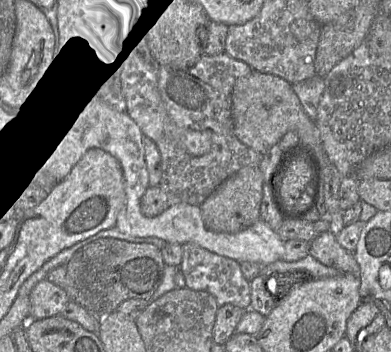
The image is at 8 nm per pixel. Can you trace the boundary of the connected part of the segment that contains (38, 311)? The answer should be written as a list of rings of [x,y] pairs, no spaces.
[[[42,279],[32,289],[30,295],[30,319],[44,319],[58,315],[70,301],[65,289]]]

